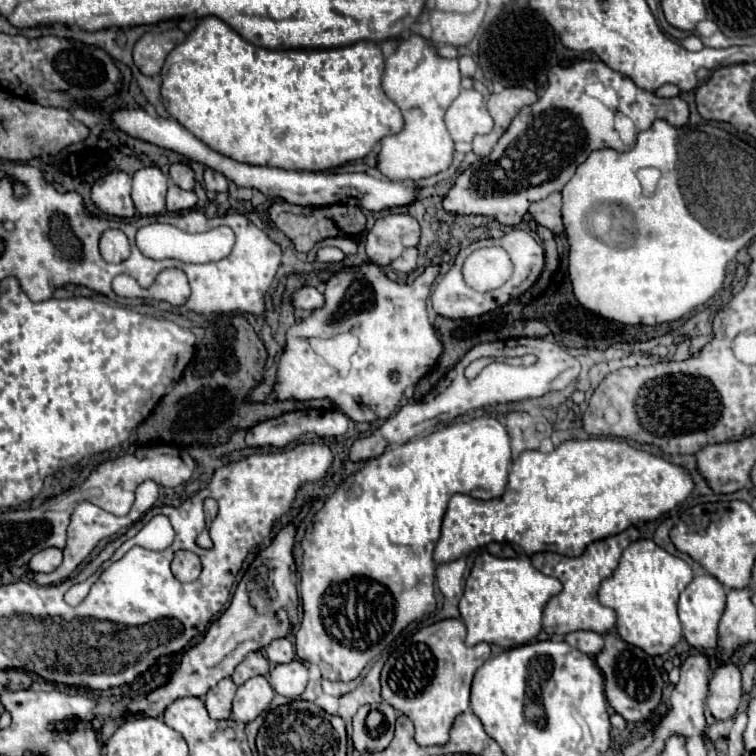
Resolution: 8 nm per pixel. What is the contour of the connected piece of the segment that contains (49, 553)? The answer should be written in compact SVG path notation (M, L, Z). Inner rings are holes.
M45 548L29 560L29 568L33 572L53 572L61 564L61 560L63 560L63 554L59 548Z

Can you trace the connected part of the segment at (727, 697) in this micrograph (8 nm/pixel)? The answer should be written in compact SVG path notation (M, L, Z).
M721 662L713 668L707 692L707 708L715 718L731 718L741 702L741 670L731 662Z

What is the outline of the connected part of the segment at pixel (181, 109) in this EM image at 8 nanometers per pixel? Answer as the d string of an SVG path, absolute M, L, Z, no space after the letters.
M207 16L203 18L195 30L191 30L179 46L175 46L161 70L161 98L163 106L167 108L169 116L179 120L191 134L195 134L201 142L205 142L209 148L215 152L229 156L237 162L243 164L257 164L257 166L275 166L275 168L285 168L285 170L307 170L307 172L319 172L319 170L329 170L337 168L349 160L359 160L365 158L373 146L387 134L399 132L403 128L403 116L399 108L385 96L381 90L381 76L385 70L385 58L381 54L381 48L369 40L361 40L349 46L341 48L327 48L327 50L267 50L267 48L257 48L251 42L243 40L233 28L229 28L223 20L217 16Z

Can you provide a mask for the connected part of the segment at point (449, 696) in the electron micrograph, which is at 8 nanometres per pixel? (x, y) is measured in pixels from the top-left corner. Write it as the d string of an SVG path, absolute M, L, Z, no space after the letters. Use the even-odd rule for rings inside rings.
M457 618L439 620L431 626L425 626L417 630L413 636L405 638L387 658L383 670L381 670L381 698L389 702L395 710L407 714L411 722L415 724L415 740L419 746L435 746L445 744L449 740L449 730L453 724L453 718L465 710L469 710L469 688L473 674L477 668L489 660L491 646L487 642L481 642L473 648L465 646L465 624Z

